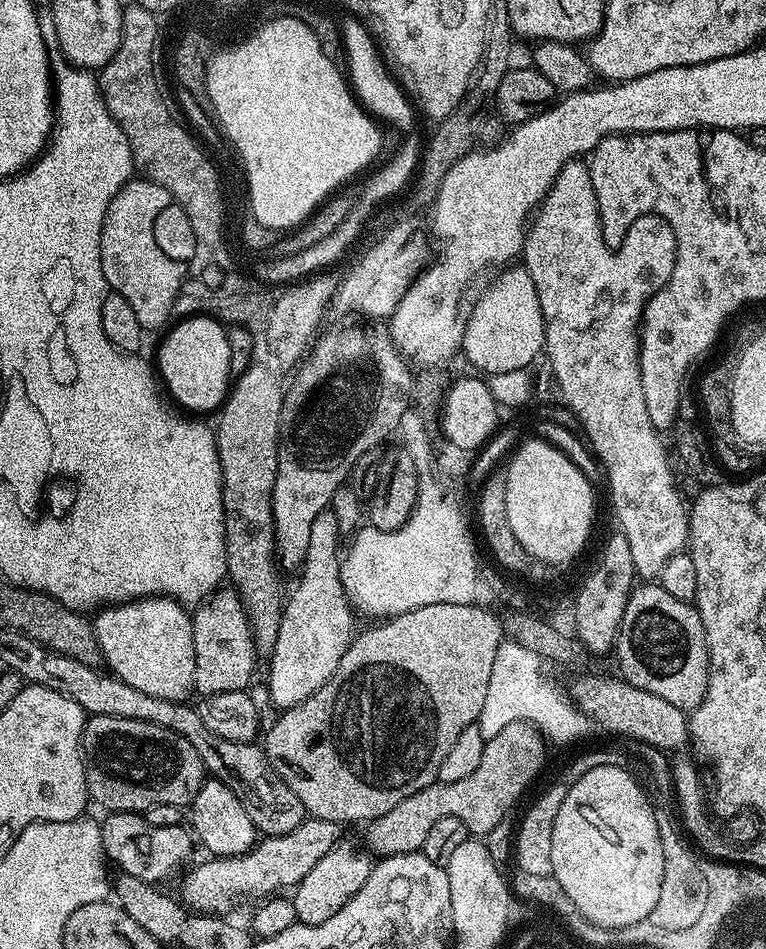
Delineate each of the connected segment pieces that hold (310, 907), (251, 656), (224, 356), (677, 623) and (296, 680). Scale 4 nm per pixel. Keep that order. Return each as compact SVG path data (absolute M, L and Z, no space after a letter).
M341 839L332 845L332 849L324 858L318 858L318 863L302 882L298 882L290 899L296 911L297 921L301 924L321 924L326 918L334 918L362 886L366 886L366 878L370 878L374 863L373 853L367 847L355 844L352 840Z
M221 586L215 589L212 595L191 613L191 617L194 634L194 678L192 682L195 691L197 693L200 691L201 697L245 691L249 687L247 684L252 680L252 670L256 666L255 660L258 659L258 653L256 644L252 640L252 628L248 625L244 603L236 595L235 588Z
M197 314L173 323L167 332L168 337L161 342L160 353L156 356L157 361L155 360L159 379L167 395L181 409L189 408L192 411L189 413L215 413L223 405L230 391L228 328L211 315Z
M659 583L641 584L633 587L629 594L620 631L616 635L614 655L620 663L619 675L638 686L638 690L650 690L650 694L658 694L658 698L666 698L666 702L674 706L685 710L697 708L708 689L708 643L700 613L692 604L674 598L674 594L666 594Z
M330 510L314 518L314 526L310 526L310 550L304 559L304 567L298 573L300 585L293 590L289 600L287 597L283 601L278 638L270 653L272 661L268 664L268 696L272 699L276 710L293 708L294 705L301 704L303 700L310 698L310 694L314 694L339 673L345 663L344 655L349 655L354 639L354 631L352 632L354 610L344 594L340 577L342 556L341 553L336 553L340 548L340 539L342 539L342 533L338 526L338 518L334 518Z

